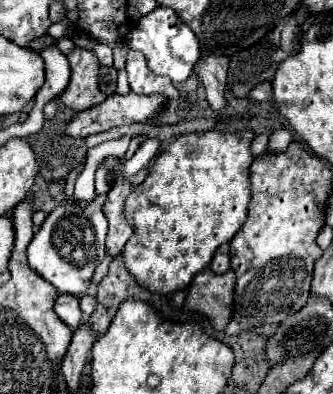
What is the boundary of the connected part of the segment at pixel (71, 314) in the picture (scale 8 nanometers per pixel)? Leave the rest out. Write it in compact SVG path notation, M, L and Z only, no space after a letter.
M57 296L55 300L55 314L69 326L77 328L81 322L81 310L79 310L79 298L77 296Z

